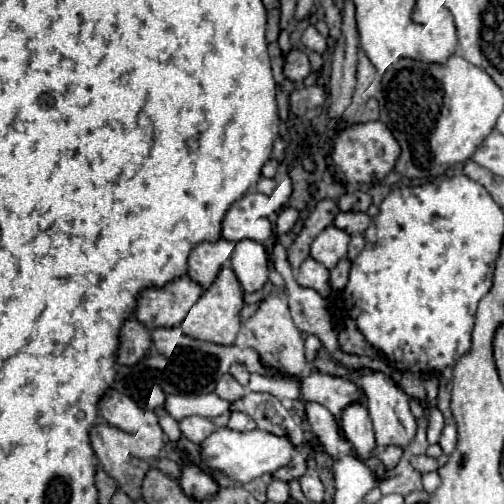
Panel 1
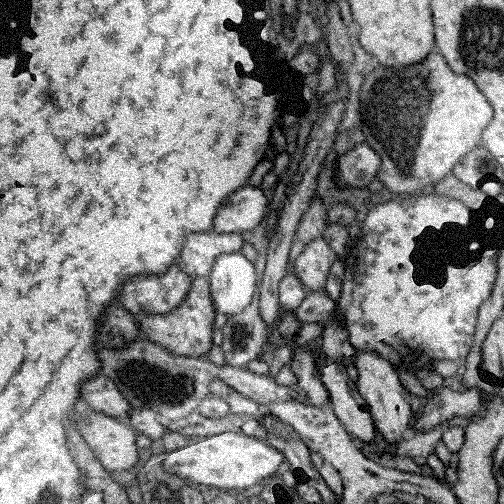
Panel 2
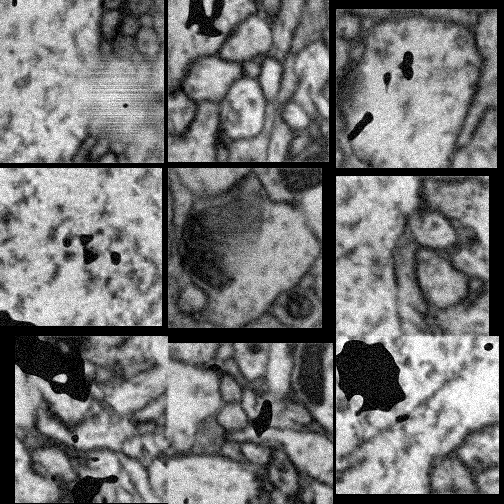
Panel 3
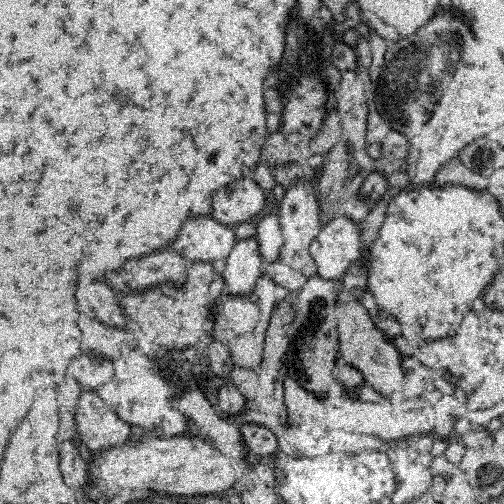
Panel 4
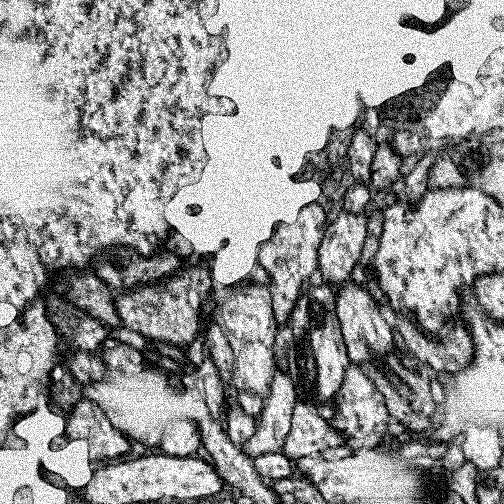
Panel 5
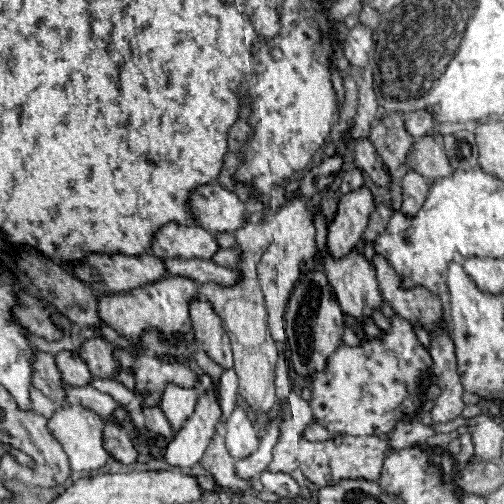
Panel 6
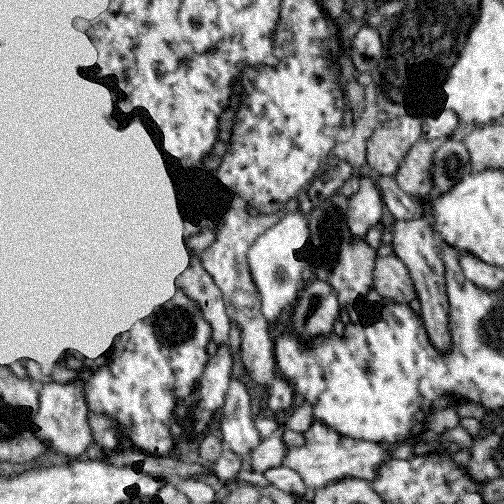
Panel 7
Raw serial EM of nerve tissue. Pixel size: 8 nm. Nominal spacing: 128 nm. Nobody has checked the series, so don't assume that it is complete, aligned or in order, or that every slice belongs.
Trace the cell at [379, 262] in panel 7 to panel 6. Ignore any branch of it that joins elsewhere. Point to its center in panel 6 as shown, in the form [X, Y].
[418, 306]

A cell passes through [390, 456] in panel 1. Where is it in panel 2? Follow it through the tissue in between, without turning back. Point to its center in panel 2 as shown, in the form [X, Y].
[422, 445]

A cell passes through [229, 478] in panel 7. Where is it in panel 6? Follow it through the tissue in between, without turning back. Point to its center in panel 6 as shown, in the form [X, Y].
[257, 463]

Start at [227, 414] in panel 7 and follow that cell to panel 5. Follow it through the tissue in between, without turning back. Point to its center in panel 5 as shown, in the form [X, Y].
[241, 428]

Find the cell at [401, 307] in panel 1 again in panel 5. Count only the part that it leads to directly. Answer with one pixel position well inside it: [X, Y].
[428, 252]

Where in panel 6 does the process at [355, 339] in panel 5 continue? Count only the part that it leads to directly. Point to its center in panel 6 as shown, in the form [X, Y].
[353, 280]

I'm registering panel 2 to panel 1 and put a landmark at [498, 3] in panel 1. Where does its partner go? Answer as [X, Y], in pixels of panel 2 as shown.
[480, 22]

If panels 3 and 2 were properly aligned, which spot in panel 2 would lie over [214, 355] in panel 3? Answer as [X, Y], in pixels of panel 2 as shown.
[199, 345]

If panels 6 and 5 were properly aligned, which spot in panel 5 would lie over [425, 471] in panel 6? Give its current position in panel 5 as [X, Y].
[427, 483]

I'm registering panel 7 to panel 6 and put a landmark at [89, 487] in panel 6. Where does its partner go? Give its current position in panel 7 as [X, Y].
[87, 475]

